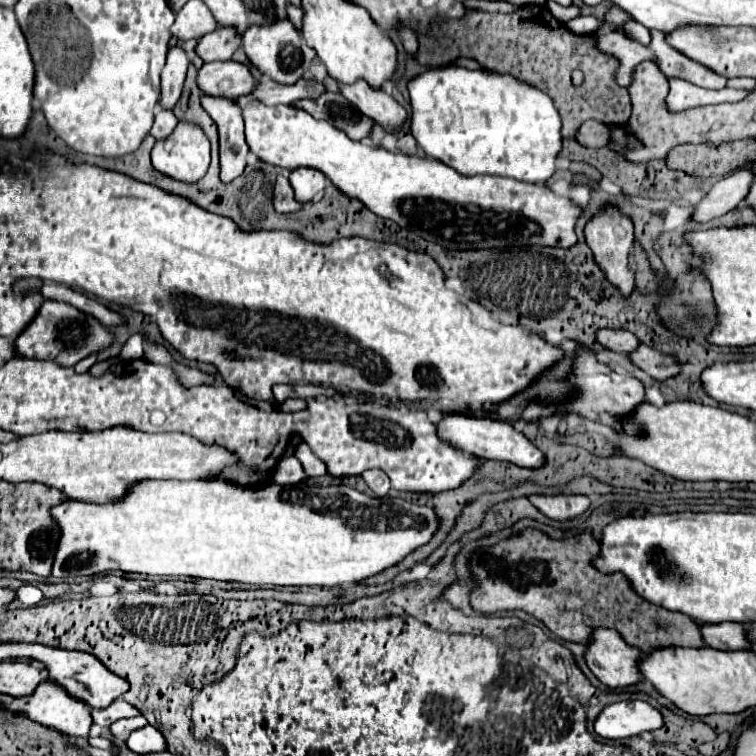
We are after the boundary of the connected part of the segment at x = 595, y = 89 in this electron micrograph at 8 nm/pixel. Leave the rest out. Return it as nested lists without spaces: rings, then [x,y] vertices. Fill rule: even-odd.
[[[471,9],[471,13],[463,19],[451,19],[437,25],[437,29],[433,29],[429,35],[421,35],[417,61],[427,67],[439,67],[453,63],[457,57],[467,57],[479,61],[491,71],[517,75],[517,79],[531,83],[553,99],[563,119],[563,137],[575,137],[575,131],[587,119],[607,125],[623,125],[631,115],[631,99],[627,89],[615,83],[619,63],[611,55],[597,53],[593,41],[571,33],[563,23],[559,25],[559,21],[549,17],[547,11],[545,17],[523,17],[523,11],[513,15],[489,15]],[[573,69],[585,73],[585,83],[581,87],[571,83]]]

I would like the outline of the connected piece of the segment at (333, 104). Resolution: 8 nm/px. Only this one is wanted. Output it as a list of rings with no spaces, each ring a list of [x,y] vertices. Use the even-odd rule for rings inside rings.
[[[325,91],[321,97],[317,97],[313,101],[309,101],[309,99],[295,101],[293,107],[305,109],[315,119],[329,121],[331,125],[335,125],[337,129],[343,129],[353,139],[365,139],[365,137],[369,137],[371,127],[373,127],[373,121],[369,117],[365,117],[361,111],[357,111],[339,93]]]

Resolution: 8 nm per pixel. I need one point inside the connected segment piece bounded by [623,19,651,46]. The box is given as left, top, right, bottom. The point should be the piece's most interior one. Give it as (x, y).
(633, 29)

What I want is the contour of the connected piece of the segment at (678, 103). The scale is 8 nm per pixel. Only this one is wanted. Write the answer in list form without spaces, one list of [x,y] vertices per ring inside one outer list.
[[[669,79],[668,82],[667,107],[673,111],[685,111],[691,107],[711,105],[711,103],[737,102],[752,92],[745,89],[729,89],[729,87],[721,91],[709,91],[679,79]]]

